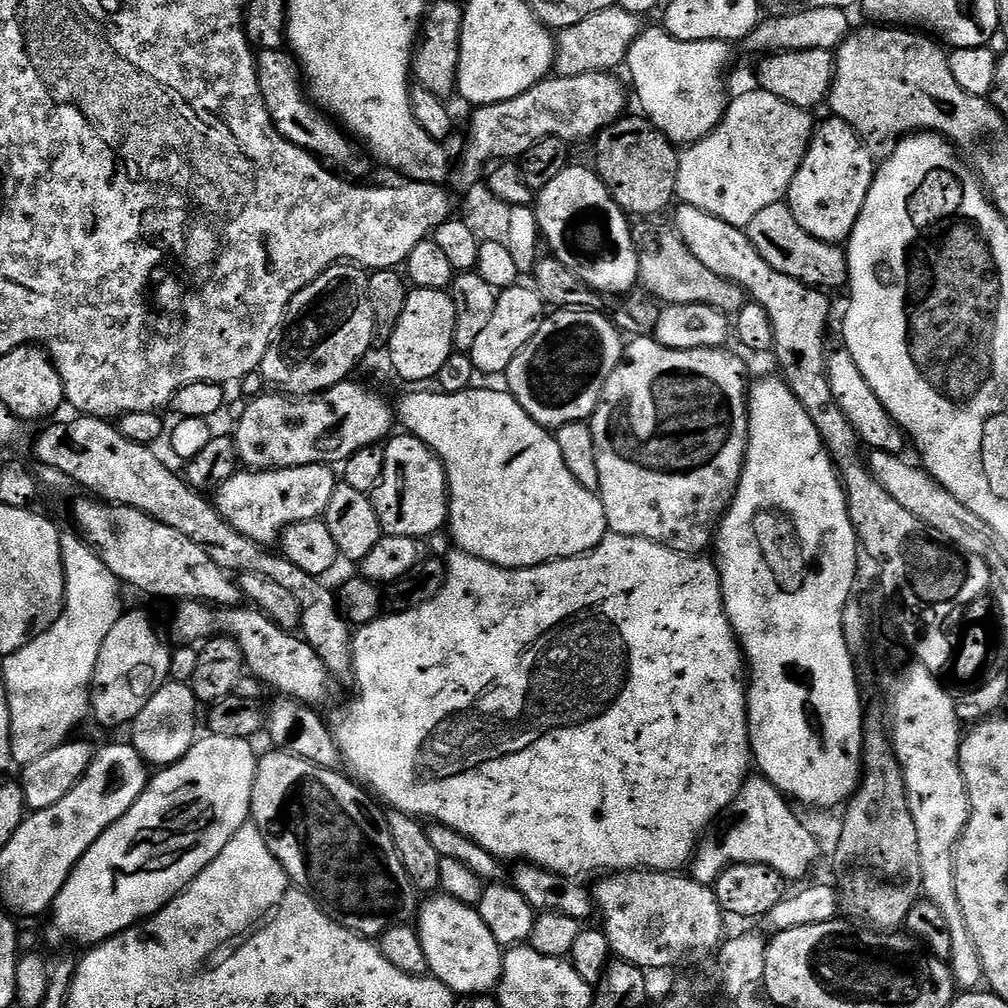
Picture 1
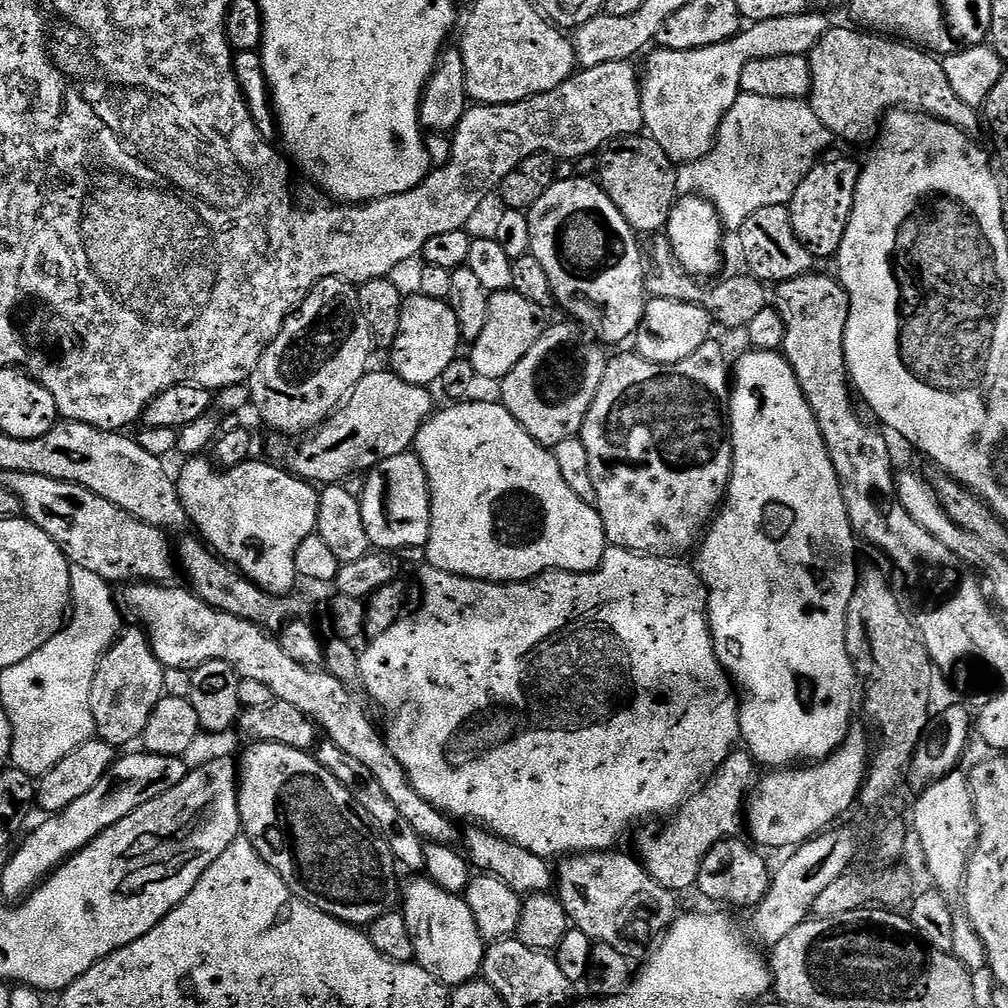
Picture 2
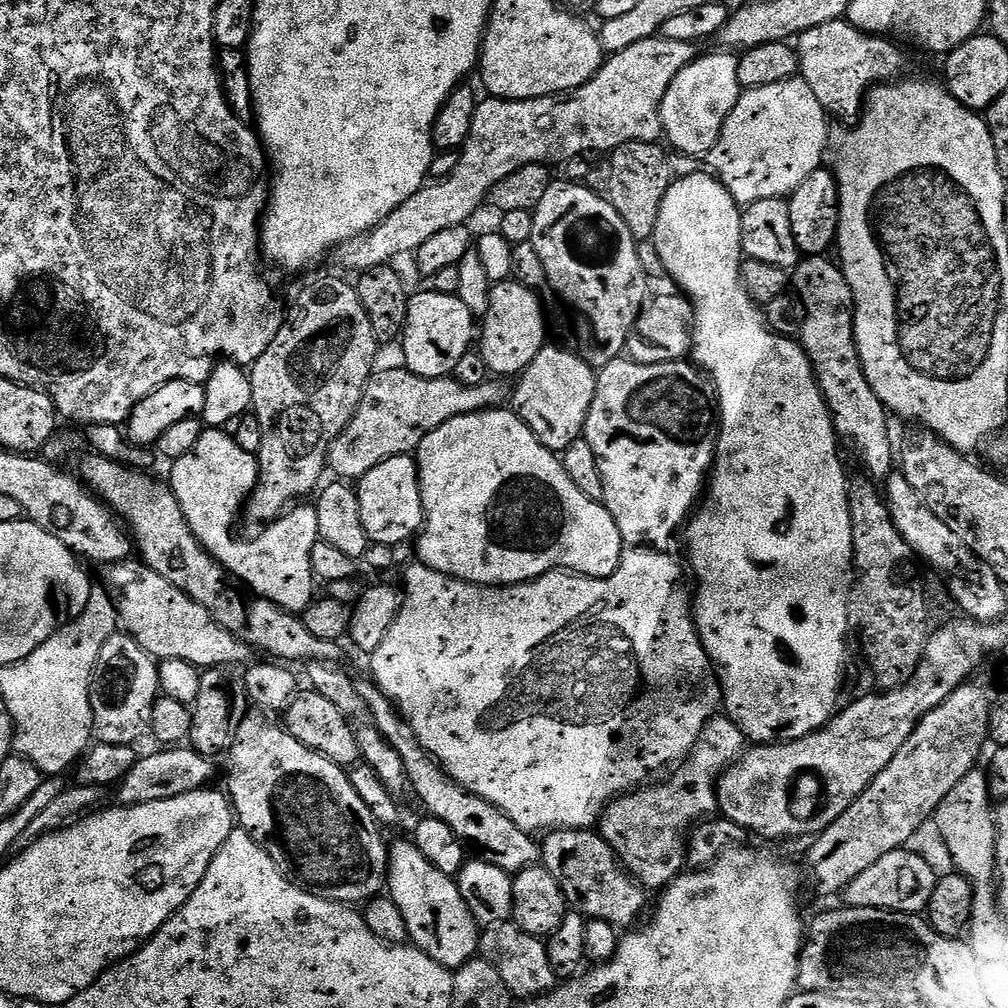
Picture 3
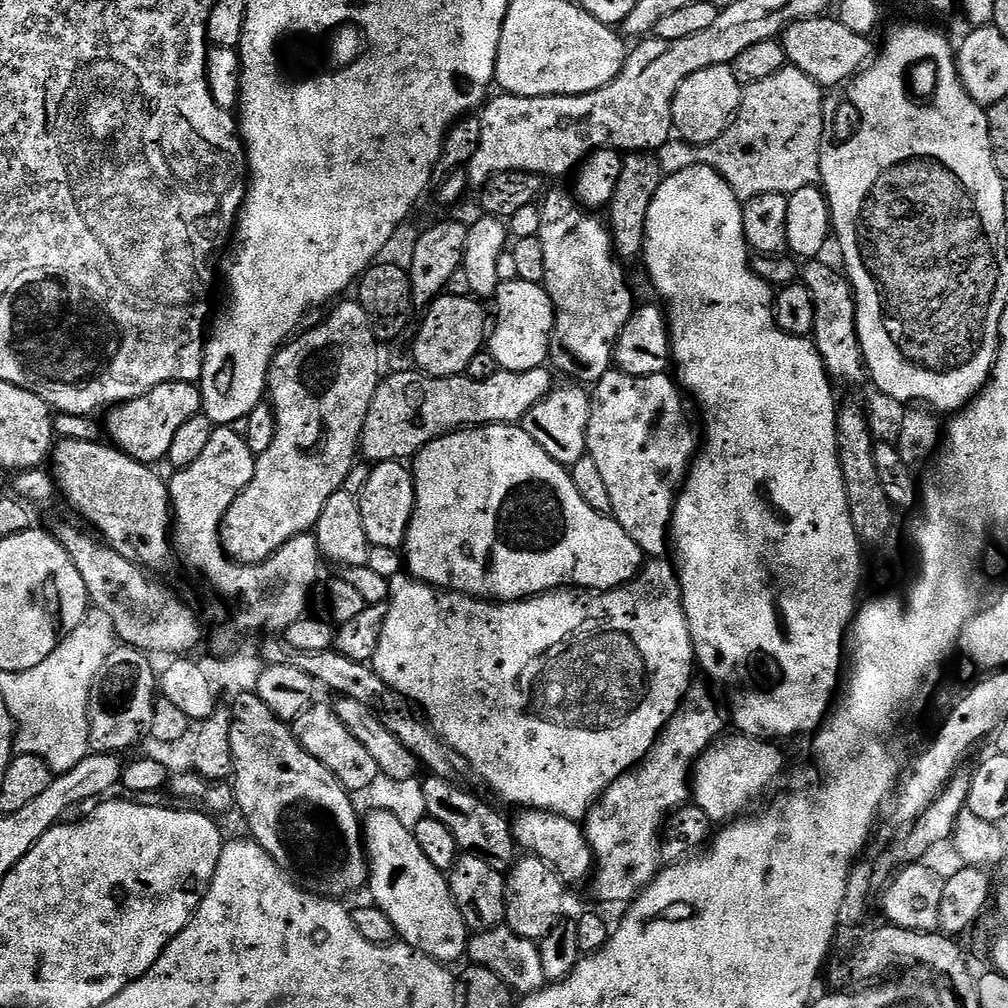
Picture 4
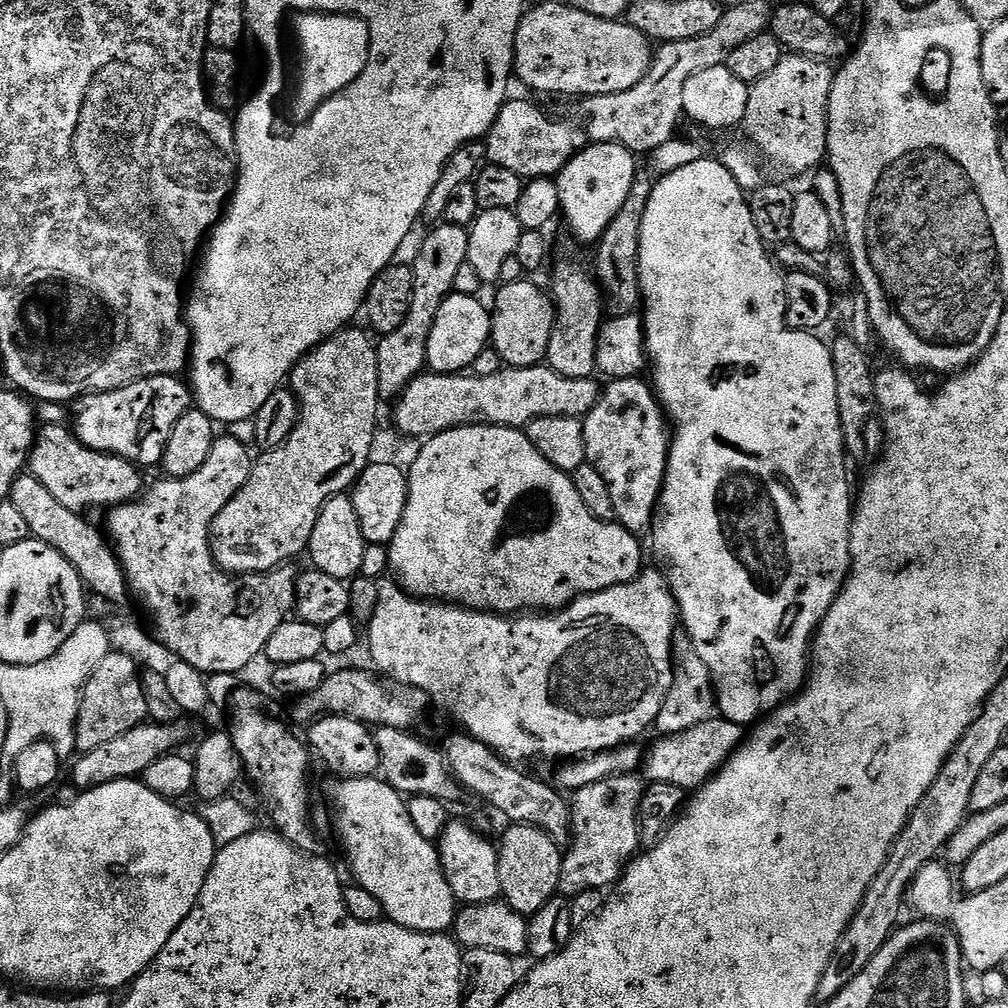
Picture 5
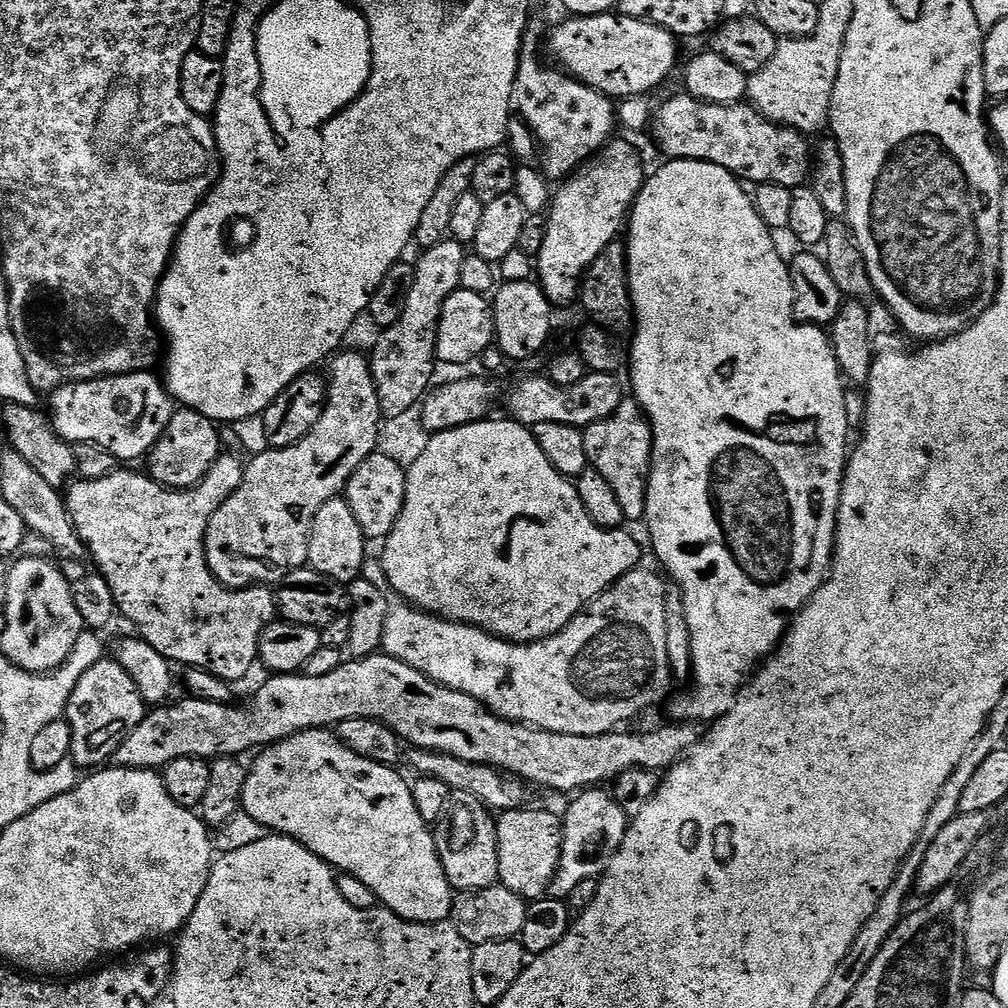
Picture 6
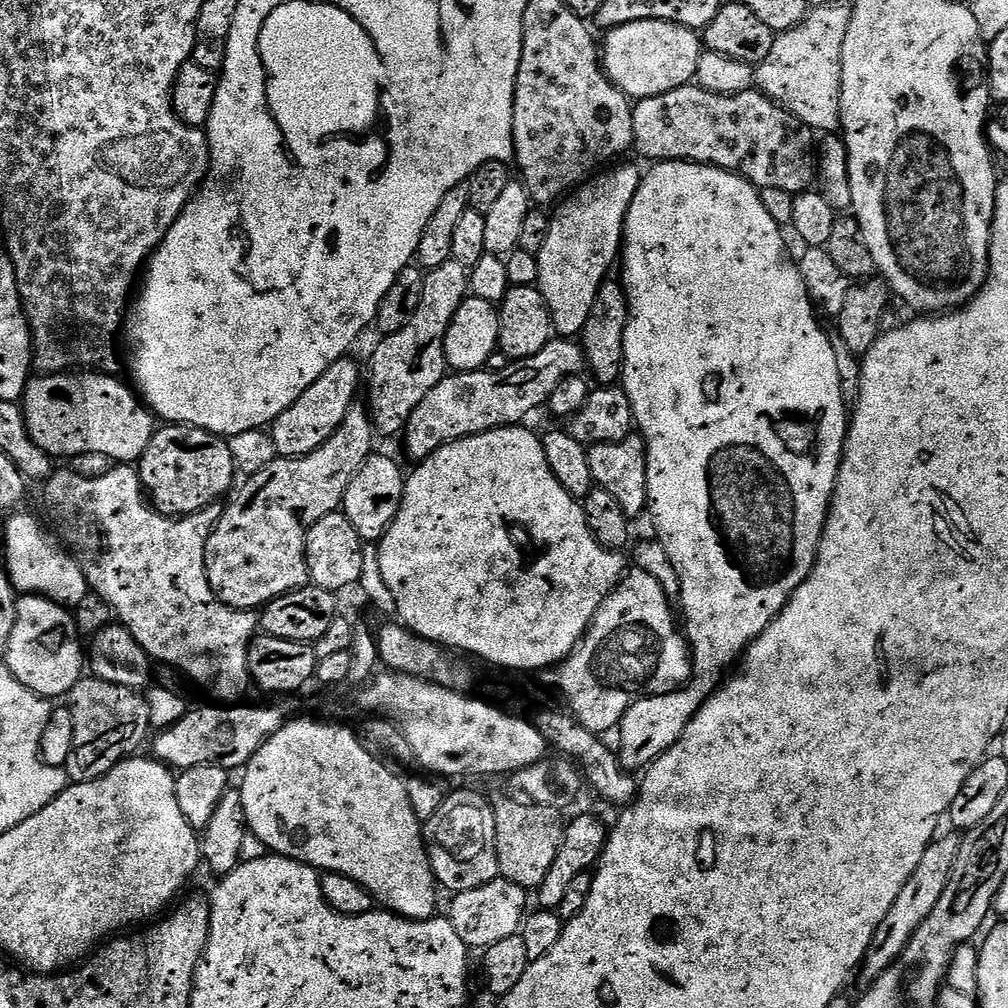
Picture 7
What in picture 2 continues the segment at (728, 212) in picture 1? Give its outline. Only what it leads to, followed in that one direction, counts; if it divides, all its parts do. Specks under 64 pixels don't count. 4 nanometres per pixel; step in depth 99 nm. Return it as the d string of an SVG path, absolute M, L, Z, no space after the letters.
M744 92L726 114L716 136L716 143L712 145L712 151L695 161L691 169L692 176L696 179L697 186L701 188L697 189L708 195L719 209L723 223L729 229L739 230L754 213L762 210L762 206L791 201L792 195L798 190L808 171L825 152L829 151L831 144L828 143L831 140L834 140L833 133L829 132L818 118L818 114L814 114L812 105L807 99Z

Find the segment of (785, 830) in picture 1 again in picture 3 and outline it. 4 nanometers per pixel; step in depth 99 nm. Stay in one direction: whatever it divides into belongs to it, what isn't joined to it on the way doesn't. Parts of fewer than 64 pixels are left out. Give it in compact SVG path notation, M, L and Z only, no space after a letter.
M713 715L691 757L675 769L676 776L670 777L665 784L653 783L617 796L605 807L598 821L598 831L615 850L620 863L645 889L663 890L685 871L684 848L686 852L690 833L717 811L716 785L720 783L724 769L735 764L745 751L744 731L727 715Z

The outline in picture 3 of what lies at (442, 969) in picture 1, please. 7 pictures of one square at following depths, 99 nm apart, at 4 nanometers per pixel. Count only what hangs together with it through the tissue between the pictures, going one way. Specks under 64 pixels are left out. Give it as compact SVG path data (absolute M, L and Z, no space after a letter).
M411 839L391 841L386 892L394 902L398 902L398 910L402 910L402 918L406 918L411 943L434 958L434 962L455 970L477 955L482 932L462 898L460 887L453 877L430 866L422 850L418 850Z

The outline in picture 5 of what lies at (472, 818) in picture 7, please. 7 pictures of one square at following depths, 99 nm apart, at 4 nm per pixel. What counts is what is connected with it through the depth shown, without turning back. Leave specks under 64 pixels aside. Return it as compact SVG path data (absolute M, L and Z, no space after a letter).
M449 819L446 830L438 841L440 864L444 867L446 882L461 905L491 904L501 899L498 874L498 848L480 832L475 832L464 820Z

